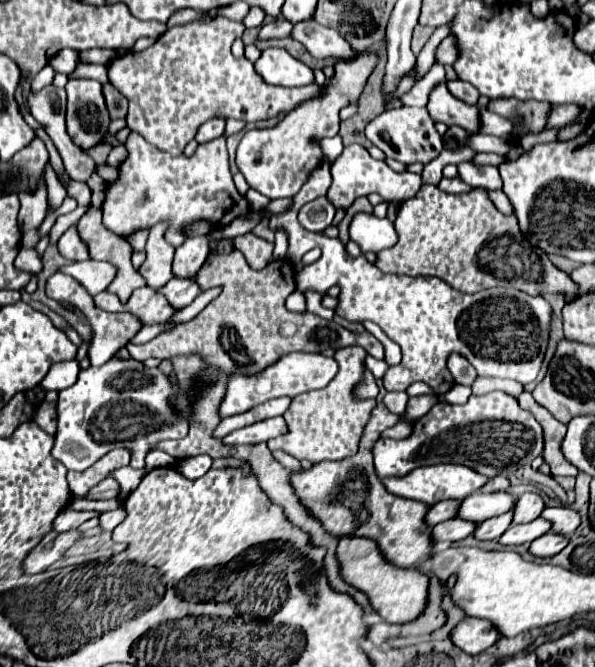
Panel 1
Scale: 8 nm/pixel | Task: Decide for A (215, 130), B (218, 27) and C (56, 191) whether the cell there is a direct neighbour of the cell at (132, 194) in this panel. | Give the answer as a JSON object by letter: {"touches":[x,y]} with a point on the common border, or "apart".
{"A":{"touches":[210,139]},"B":{"touches":[155,145]},"C":"apart"}

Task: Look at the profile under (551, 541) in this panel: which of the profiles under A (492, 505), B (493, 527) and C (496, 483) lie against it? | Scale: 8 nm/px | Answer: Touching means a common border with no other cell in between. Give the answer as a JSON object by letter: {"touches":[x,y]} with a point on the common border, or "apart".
{"A":"apart","B":"apart","C":"apart"}

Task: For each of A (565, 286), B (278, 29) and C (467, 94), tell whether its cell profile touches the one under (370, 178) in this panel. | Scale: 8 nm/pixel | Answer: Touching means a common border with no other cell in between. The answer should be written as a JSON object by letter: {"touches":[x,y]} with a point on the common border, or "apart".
{"A":{"touches":[414,195]},"B":"apart","C":"apart"}

